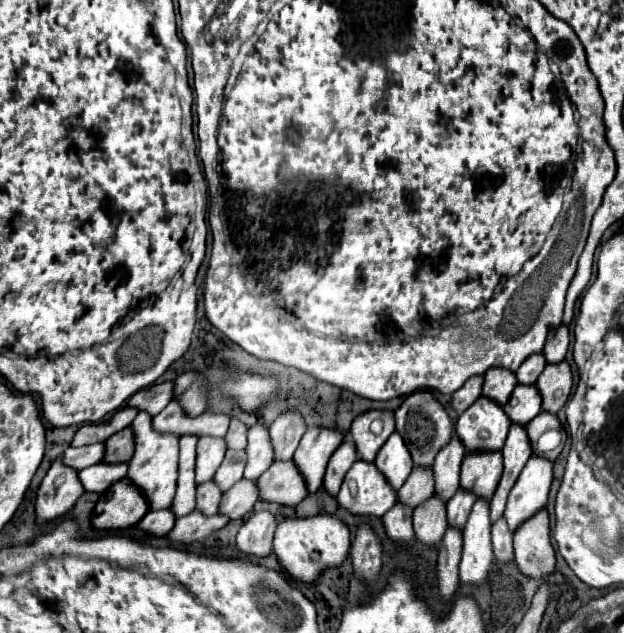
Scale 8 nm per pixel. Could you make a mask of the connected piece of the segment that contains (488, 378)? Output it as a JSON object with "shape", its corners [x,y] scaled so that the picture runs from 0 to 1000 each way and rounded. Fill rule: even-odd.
{"shape":[[[782,583],[782,589],[776,592],[772,624],[808,643],[814,637],[814,627],[824,611],[827,611],[827,592],[821,586]]]}

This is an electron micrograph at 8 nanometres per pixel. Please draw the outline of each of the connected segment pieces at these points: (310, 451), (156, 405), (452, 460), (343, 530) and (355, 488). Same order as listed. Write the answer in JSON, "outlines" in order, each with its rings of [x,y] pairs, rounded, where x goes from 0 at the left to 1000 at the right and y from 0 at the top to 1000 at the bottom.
{"outlines":[[[[500,675],[487,684],[468,728],[490,760],[494,782],[503,782],[516,769],[516,754],[519,754],[526,725],[542,709],[548,694],[551,694],[551,684],[538,678]]],[[[272,602],[228,615],[205,630],[205,643],[215,643],[221,649],[234,649],[237,656],[247,659],[276,633],[276,615],[279,615],[279,605],[272,605]]],[[[728,690],[699,722],[696,728],[696,782],[705,785],[712,795],[728,785],[728,779],[737,773],[734,766],[734,747],[737,731],[744,725],[744,706],[737,706],[737,697]]],[[[526,810],[494,817],[494,820],[455,820],[446,826],[439,845],[439,877],[452,902],[465,915],[481,921],[506,921],[506,915],[513,915],[513,908],[522,899],[545,896],[558,880],[558,870],[561,870],[558,833],[545,820]]],[[[574,725],[554,747],[538,788],[542,798],[564,814],[609,820],[635,795],[635,779],[609,750],[603,735]]]]}

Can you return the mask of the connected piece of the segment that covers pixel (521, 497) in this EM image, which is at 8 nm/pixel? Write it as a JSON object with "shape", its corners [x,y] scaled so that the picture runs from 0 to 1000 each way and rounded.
{"shape":[[[853,719],[837,741],[827,766],[817,776],[808,820],[821,842],[833,826],[875,801],[878,776],[885,763],[885,731],[865,719]]]}

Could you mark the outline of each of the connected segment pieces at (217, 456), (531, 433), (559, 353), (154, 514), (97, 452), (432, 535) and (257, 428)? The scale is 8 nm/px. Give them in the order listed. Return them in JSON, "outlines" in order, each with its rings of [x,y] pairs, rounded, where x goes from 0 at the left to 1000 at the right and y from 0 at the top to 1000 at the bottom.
{"outlines":[[[[324,690],[314,706],[314,766],[330,763],[343,754],[362,716],[359,694]]],[[[875,649],[862,652],[862,656],[846,668],[843,684],[846,684],[846,697],[849,697],[849,703],[853,703],[853,712],[859,709],[862,690],[865,690],[872,681],[878,681],[878,678],[894,678],[897,684],[904,684],[904,678],[901,678],[894,659],[885,656],[885,652],[875,652]]],[[[897,513],[878,536],[875,548],[872,548],[872,564],[875,564],[875,573],[897,573],[904,570],[907,564],[907,555],[910,555],[910,539],[913,539],[913,529],[910,529],[910,517],[907,513]]],[[[256,804],[256,807],[237,807],[228,823],[221,826],[221,836],[247,845],[247,848],[260,848],[266,845],[272,836],[279,833],[279,814],[272,804]]],[[[157,700],[157,703],[138,703],[138,706],[112,706],[112,709],[103,716],[99,728],[103,728],[103,735],[109,735],[109,738],[128,744],[128,741],[135,741],[135,738],[141,738],[141,735],[160,731],[163,712],[167,712],[163,700]]],[[[689,785],[689,791],[683,791],[663,807],[660,829],[663,829],[663,845],[673,858],[686,864],[702,864],[718,836],[715,798],[705,788]]],[[[417,668],[401,675],[397,681],[397,703],[394,703],[394,741],[391,741],[391,757],[410,760],[436,731],[439,731],[439,716],[429,690],[429,678]]]]}

